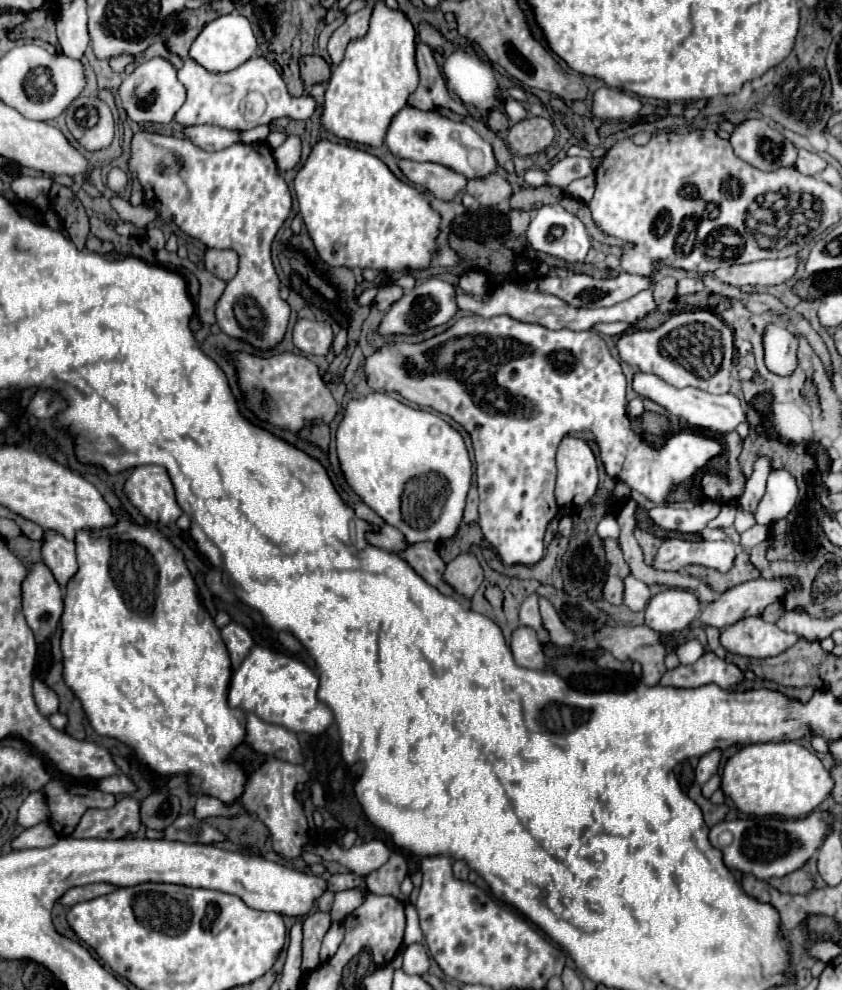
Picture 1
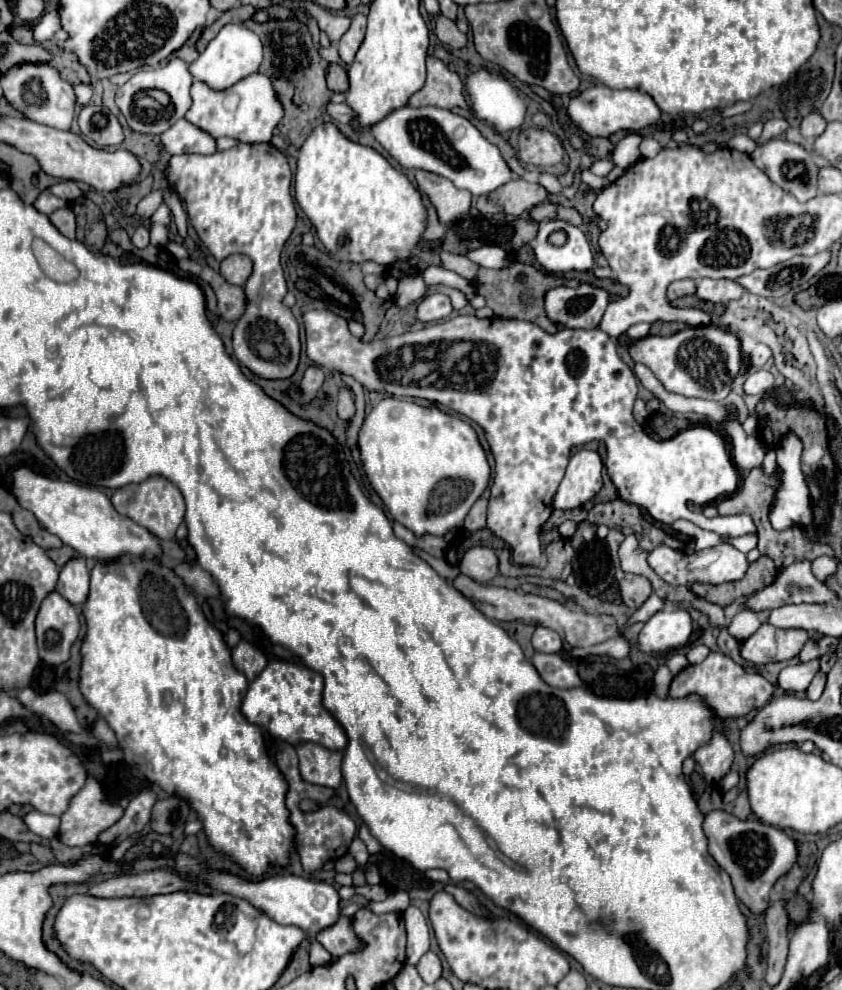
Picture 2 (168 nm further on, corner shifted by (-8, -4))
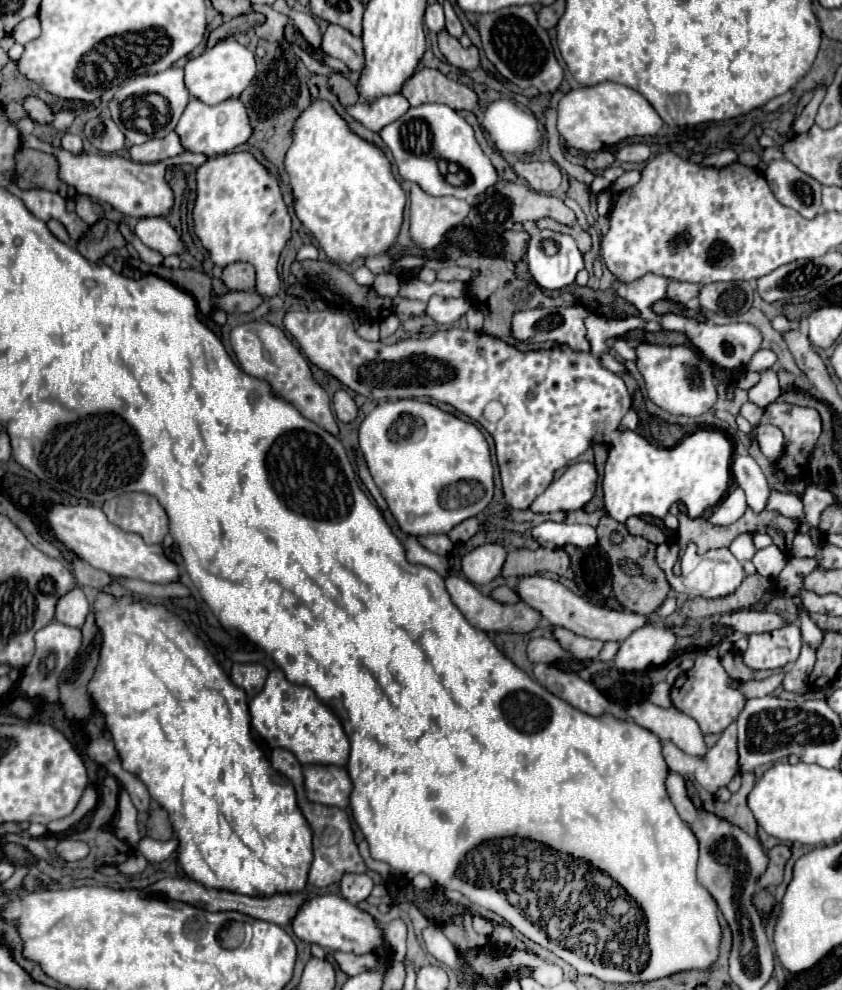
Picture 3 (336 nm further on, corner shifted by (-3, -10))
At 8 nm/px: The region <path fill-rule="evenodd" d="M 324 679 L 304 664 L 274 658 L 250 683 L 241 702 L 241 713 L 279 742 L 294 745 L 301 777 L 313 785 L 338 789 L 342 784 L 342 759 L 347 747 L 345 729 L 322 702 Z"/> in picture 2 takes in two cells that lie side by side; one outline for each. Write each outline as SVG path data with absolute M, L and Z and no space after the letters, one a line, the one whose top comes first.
M274 658L250 683L241 702L241 713L279 742L292 745L313 742L331 751L347 747L345 729L325 709L322 702L324 679L304 664Z
M313 742L294 745L298 756L301 777L313 785L338 789L342 784L344 751L327 750Z

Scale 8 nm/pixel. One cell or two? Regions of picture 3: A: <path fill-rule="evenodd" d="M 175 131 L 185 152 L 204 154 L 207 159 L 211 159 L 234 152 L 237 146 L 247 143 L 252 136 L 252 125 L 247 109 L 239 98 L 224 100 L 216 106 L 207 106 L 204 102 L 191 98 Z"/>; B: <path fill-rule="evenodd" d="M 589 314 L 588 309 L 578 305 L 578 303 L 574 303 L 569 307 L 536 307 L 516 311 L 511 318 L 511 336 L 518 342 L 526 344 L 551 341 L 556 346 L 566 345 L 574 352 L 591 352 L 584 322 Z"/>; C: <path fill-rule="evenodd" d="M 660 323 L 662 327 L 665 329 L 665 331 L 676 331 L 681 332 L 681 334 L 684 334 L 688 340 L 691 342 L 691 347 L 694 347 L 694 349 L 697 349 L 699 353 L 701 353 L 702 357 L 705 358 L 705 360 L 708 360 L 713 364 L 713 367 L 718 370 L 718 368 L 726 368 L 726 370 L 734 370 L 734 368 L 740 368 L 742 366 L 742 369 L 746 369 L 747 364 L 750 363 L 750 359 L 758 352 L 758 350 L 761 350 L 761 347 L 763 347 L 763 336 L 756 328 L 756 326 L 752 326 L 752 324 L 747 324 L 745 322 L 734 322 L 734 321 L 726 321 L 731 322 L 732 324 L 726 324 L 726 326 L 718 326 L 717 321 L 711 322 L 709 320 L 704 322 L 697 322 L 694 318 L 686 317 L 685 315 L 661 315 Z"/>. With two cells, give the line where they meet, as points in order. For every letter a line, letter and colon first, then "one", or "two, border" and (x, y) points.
A: one
B: one
C: one

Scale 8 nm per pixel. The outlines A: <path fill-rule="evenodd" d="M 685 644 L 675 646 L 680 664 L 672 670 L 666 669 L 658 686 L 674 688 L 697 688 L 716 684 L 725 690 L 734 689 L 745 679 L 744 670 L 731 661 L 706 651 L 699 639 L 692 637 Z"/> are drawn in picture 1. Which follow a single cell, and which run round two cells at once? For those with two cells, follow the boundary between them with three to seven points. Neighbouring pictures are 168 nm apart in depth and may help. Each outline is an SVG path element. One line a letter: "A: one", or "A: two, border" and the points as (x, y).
A: two, border (705, 652), (693, 663), (680, 664)

